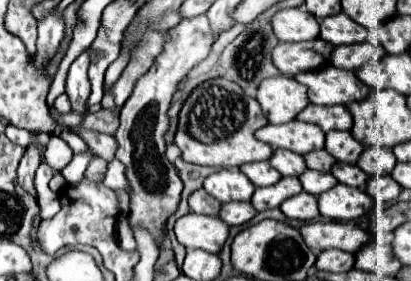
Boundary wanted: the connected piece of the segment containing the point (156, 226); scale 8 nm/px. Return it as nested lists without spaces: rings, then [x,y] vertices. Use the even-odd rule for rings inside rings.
[[[192,18],[192,24],[178,24],[176,28],[168,30],[168,40],[164,44],[164,50],[162,54],[154,60],[152,68],[138,78],[136,86],[134,86],[134,92],[130,94],[130,98],[126,100],[126,104],[122,106],[120,110],[120,126],[118,126],[118,132],[116,132],[116,140],[118,140],[118,152],[116,152],[116,158],[120,162],[126,164],[126,176],[130,180],[130,186],[132,186],[132,194],[130,194],[130,226],[144,226],[148,228],[158,244],[160,244],[160,230],[164,228],[166,220],[176,212],[178,208],[178,202],[180,202],[180,192],[182,192],[182,180],[178,178],[174,166],[166,160],[164,156],[164,132],[168,130],[168,108],[170,108],[170,100],[172,100],[172,94],[176,92],[176,84],[198,64],[202,62],[208,52],[210,52],[210,46],[214,42],[214,32],[212,28],[196,28],[194,22],[198,22],[196,18]]]

